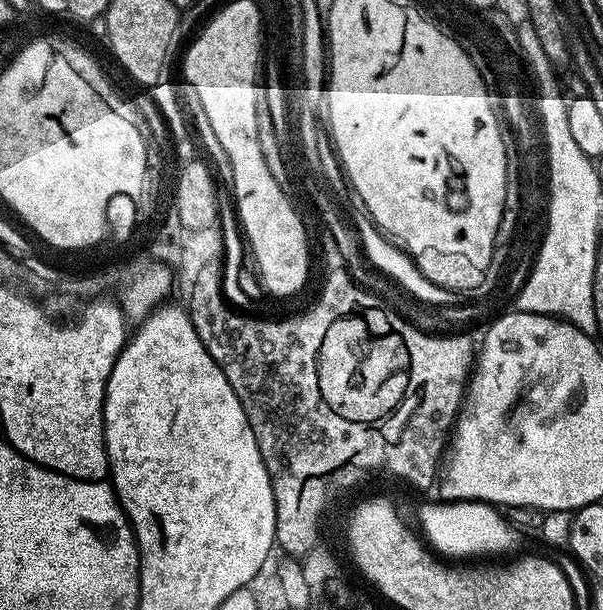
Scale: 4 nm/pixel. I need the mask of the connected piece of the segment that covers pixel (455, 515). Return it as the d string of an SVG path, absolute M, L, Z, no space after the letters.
M441 501L439 503L423 504L419 509L419 523L428 544L438 554L446 558L455 559L453 557L457 555L473 557L475 555L511 553L525 541L525 535L517 528L511 527L504 514L494 506L484 502L476 502L473 507L475 517L469 517L471 505L468 501Z

